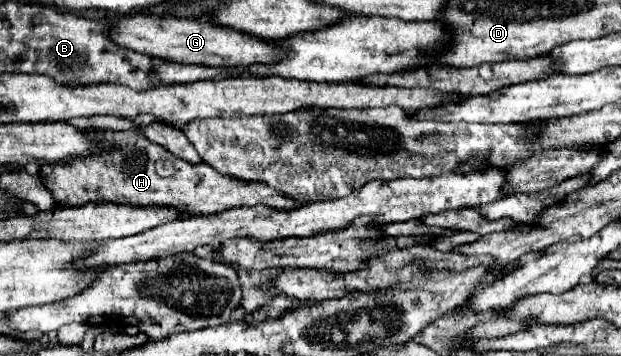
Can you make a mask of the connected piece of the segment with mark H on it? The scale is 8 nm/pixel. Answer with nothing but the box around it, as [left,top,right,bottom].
[41,130,307,214]

